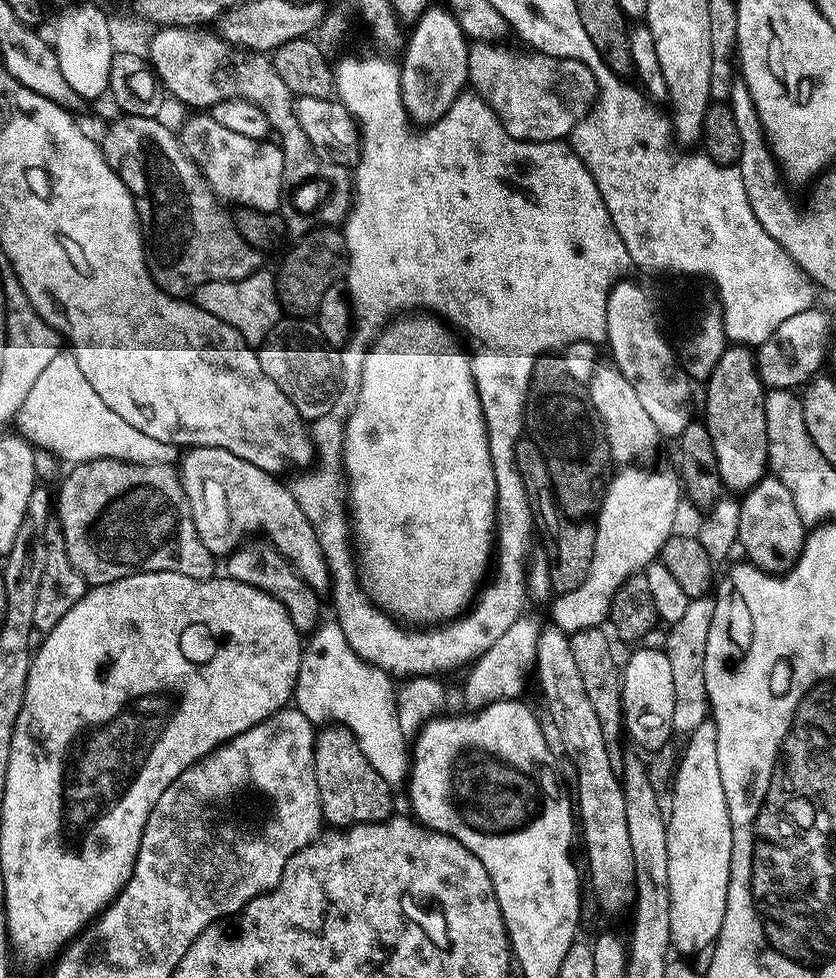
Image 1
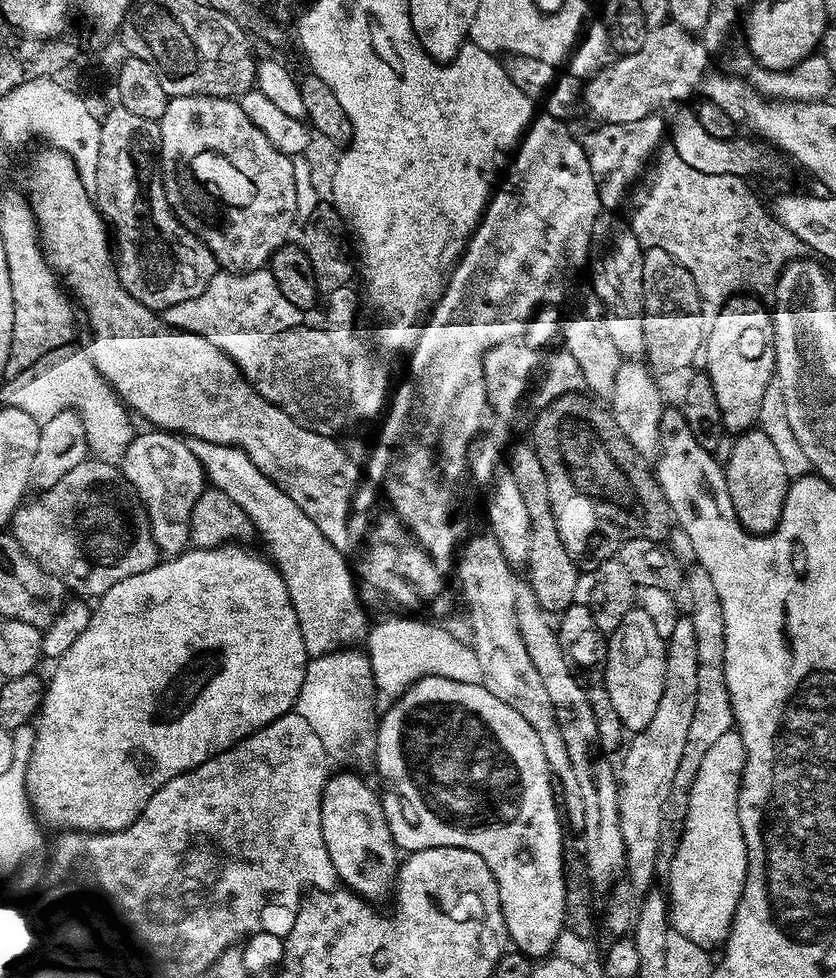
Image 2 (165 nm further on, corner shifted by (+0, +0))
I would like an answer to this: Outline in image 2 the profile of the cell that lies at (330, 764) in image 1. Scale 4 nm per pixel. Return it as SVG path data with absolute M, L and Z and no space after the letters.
M340 772L329 775L328 785L320 795L320 829L330 862L336 871L336 879L347 891L355 892L363 900L377 902L393 895L398 871L398 849L390 834L381 797L363 780L352 772Z

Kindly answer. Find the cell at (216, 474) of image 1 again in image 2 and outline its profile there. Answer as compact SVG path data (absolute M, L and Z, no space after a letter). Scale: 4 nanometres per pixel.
M165 429L148 431L152 432L133 435L120 461L120 473L144 502L153 545L171 558L185 551L189 543L191 511L206 488L206 477L200 460L185 439Z

